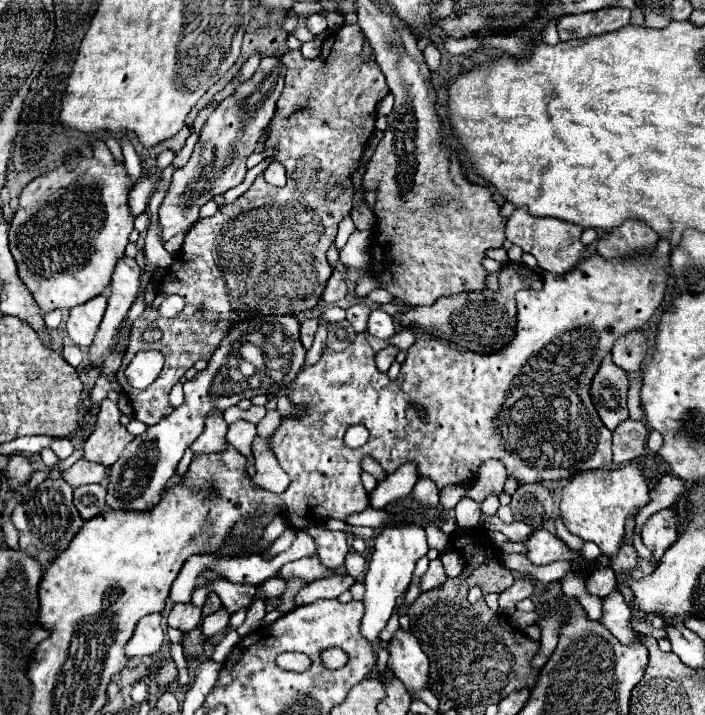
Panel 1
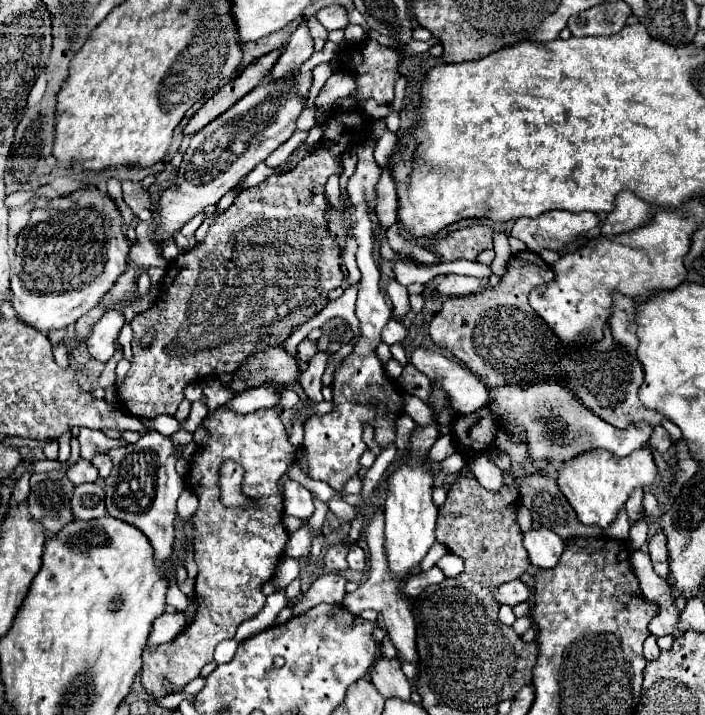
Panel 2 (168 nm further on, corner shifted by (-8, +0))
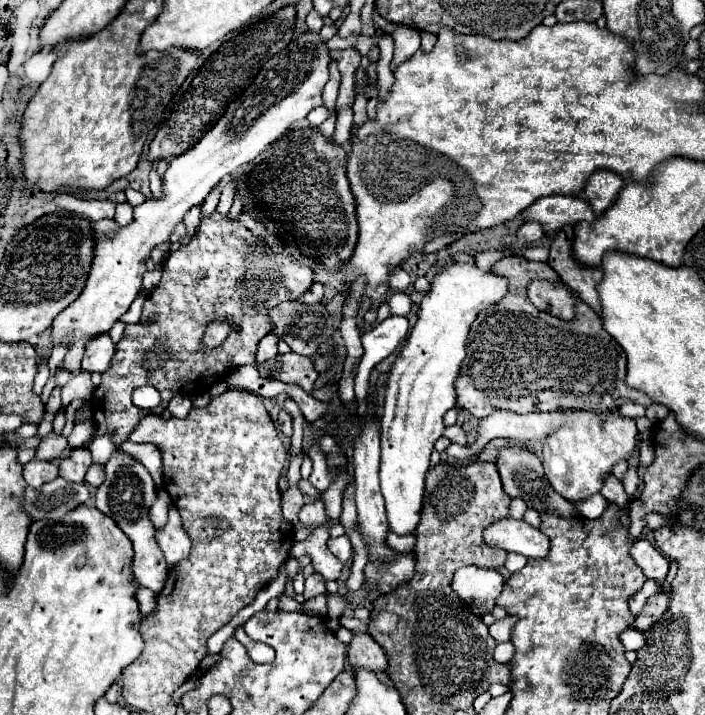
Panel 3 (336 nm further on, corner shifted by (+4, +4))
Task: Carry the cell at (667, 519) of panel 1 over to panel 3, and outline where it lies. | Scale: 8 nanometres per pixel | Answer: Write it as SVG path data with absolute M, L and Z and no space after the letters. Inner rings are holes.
M646 539L638 541L632 549L630 555L634 557L636 565L642 569L646 579L654 579L658 585L664 583L668 575L668 559Z

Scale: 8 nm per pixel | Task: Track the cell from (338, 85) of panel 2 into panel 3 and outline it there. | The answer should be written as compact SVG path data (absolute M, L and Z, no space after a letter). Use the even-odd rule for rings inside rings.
M398 25L394 31L392 31L392 37L394 37L394 43L396 43L396 55L394 55L394 61L390 64L390 69L393 71L398 63L402 63L404 59L408 59L418 47L420 47L420 33L412 27L406 27L406 25Z

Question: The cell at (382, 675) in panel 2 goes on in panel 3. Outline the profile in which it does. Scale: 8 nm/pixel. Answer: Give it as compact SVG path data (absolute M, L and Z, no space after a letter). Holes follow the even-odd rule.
M354 631L354 637L348 645L348 661L352 667L366 667L372 671L384 671L388 667L384 649L368 633L362 631Z

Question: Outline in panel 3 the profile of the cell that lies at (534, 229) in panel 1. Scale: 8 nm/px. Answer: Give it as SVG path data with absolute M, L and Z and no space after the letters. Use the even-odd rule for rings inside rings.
M548 195L538 199L524 211L526 221L538 221L546 233L556 233L564 225L578 221L594 221L592 207L582 197L572 195Z

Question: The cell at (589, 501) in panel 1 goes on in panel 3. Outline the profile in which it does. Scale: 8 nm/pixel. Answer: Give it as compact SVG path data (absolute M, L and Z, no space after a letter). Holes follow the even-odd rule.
M560 409L566 415L566 423L552 431L544 441L544 471L546 479L568 501L580 501L600 491L604 475L612 471L620 459L630 459L636 447L636 423L630 417L622 417L618 409L606 413L592 413L580 409Z

